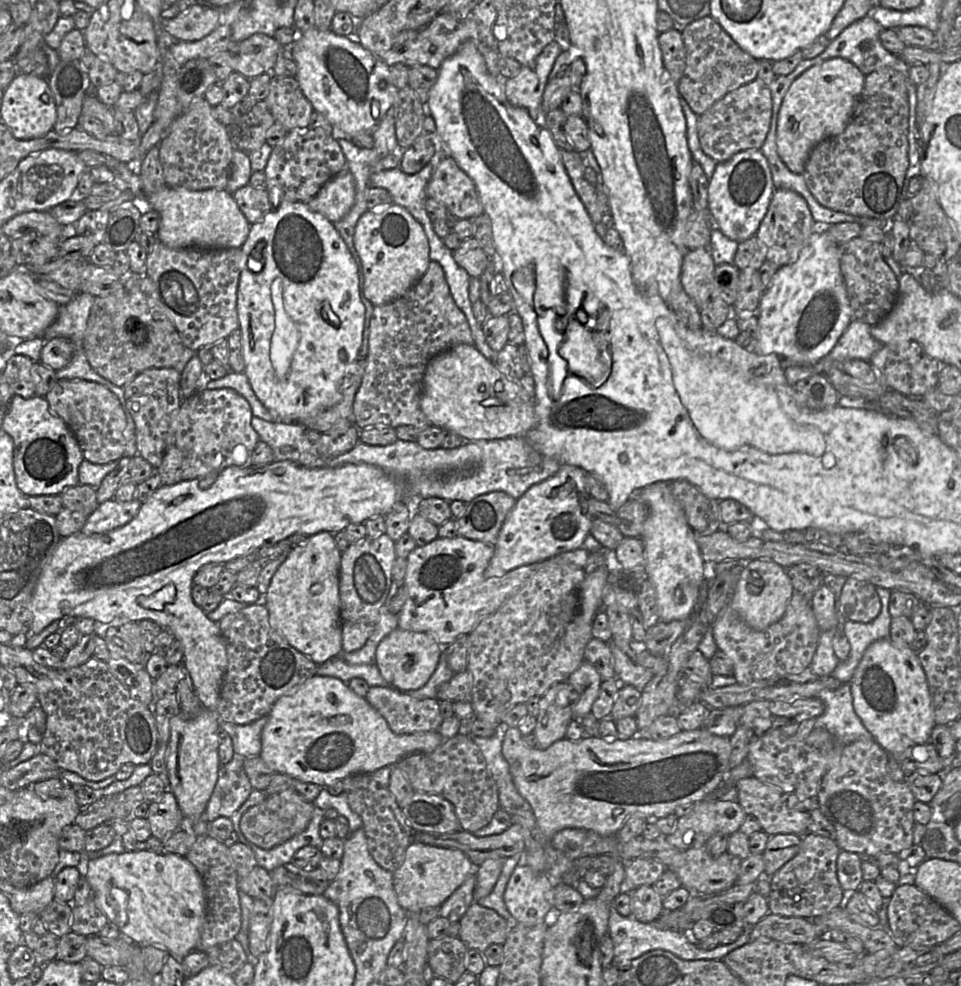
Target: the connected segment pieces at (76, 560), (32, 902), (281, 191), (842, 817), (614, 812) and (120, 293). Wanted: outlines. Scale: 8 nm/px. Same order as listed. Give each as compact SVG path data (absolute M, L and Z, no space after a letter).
M292 461L273 462L264 467L238 468L227 467L219 474L209 474L192 480L181 481L173 485L162 485L144 503L142 503L136 516L126 525L111 530L106 534L85 535L81 531L68 537L61 538L54 549L49 561L44 566L40 577L33 591L30 610L33 614L33 621L29 631L26 633L27 639L39 634L45 627L54 621L59 621L63 616L86 617L94 621L109 624L113 620L124 620L140 622L142 620L152 620L159 624L164 630L173 634L183 646L183 665L189 671L193 685L196 689L200 702L204 708L216 710L219 703L220 689L227 667L227 654L224 639L218 622L210 620L204 610L197 606L191 596L193 578L195 574L209 563L225 564L228 561L243 557L254 551L258 551L265 546L273 546L288 537L300 534L312 536L321 531L338 533L345 531L350 524L364 524L366 520L375 516L386 516L396 504L404 503L405 499L410 499L405 484L396 477L386 473L378 466L371 464L344 464L337 467L307 468Z
M49 876L28 888L9 895L10 905L18 915L27 912L40 915L45 907L55 899L54 889L54 876Z
M296 129L272 148L264 169L266 189L273 208L284 201L308 202L329 180L346 169L346 158L338 139L323 129Z
M873 740L845 745L822 778L816 797L818 809L833 825L834 841L843 851L861 856L903 854L913 845L913 805L916 802L906 781L895 782L888 774L890 755Z
M505 727L502 754L509 764L514 785L529 802L545 844L565 828L592 830L602 836L616 836L630 818L661 819L672 815L677 807L698 803L716 792L730 767L730 738L715 736L708 731L682 730L678 734L655 741L641 735L627 740L604 740L585 737L579 741L558 740L545 750L527 747L518 727Z
M142 275L137 291L128 292L122 279L105 297L95 297L84 335L84 350L92 369L123 388L149 368L174 368L185 349L174 324L162 312L152 280Z

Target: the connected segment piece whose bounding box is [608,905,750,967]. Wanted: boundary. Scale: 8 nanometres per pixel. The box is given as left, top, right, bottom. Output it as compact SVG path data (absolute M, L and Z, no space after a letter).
M611 905L609 913L608 934L612 938L614 949L612 965L616 967L625 967L629 965L632 960L649 951L657 949L671 952L683 960L722 960L727 954L742 947L750 941L750 928L745 928L733 943L719 945L712 950L703 950L696 945L696 942L691 938L689 933L661 930L656 927L654 922L643 923L637 921L632 916L621 916L613 905Z

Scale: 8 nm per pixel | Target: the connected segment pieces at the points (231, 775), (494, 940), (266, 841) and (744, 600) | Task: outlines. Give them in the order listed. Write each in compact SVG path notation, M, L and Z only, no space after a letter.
M234 753L230 762L220 766L218 780L205 810L205 817L208 822L222 816L231 818L252 793L253 787L244 769L245 760L245 756Z
M473 902L459 924L459 938L465 946L483 952L492 944L502 945L513 922L507 921L495 910Z
M286 789L267 795L263 802L249 808L240 819L240 828L251 843L265 850L272 849L303 832L312 818L315 807L313 802L306 801L296 791Z
M748 560L744 563L744 569L730 600L730 606L751 628L763 630L783 617L794 591L784 567L772 560Z

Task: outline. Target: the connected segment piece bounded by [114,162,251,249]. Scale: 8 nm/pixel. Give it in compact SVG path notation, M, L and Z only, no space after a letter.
M120 162L114 168L116 184L130 190L142 208L153 209L160 215L156 238L170 248L241 248L245 243L250 223L247 221L231 193L226 189L189 190L164 185L158 191L147 194L140 176L133 165Z

